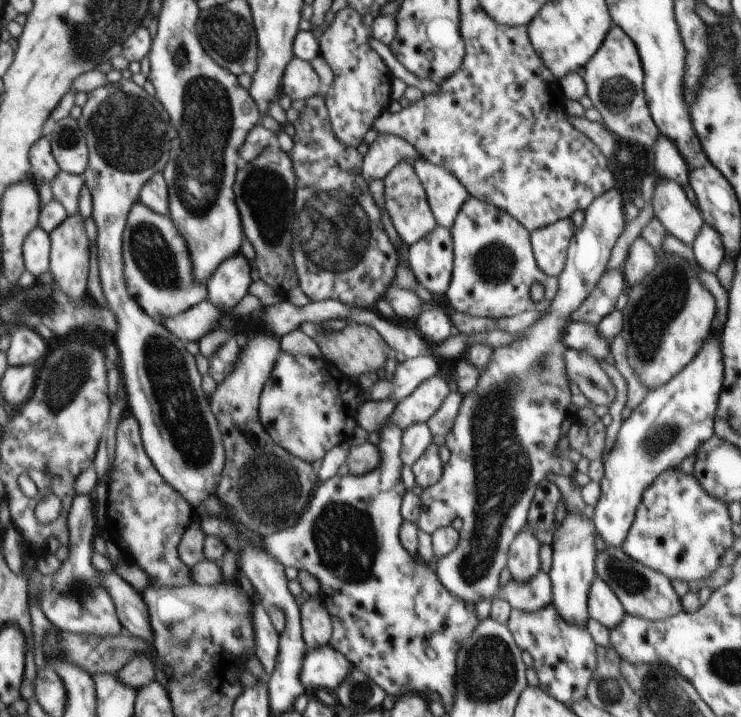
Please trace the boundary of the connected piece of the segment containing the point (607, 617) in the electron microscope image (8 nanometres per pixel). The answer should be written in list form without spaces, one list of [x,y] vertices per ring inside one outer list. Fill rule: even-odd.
[[[594,576],[592,580],[587,604],[588,616],[608,629],[616,628],[627,614],[616,594],[600,576]]]

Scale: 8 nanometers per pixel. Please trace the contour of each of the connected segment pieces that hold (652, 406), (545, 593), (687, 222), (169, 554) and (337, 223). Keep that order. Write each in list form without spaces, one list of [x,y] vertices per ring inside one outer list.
[[[708,336],[706,344],[702,346],[699,354],[688,364],[673,380],[660,386],[657,390],[648,393],[644,401],[632,410],[630,418],[624,420],[616,438],[614,448],[608,452],[606,462],[603,462],[604,477],[600,482],[601,496],[594,506],[592,518],[596,533],[606,546],[621,547],[628,537],[628,532],[634,523],[636,508],[642,502],[644,490],[666,470],[680,467],[684,459],[697,453],[715,433],[713,421],[717,412],[717,403],[724,380],[724,358],[720,336]]]
[[[543,571],[532,576],[528,582],[509,580],[505,586],[499,587],[499,595],[512,610],[536,612],[553,603],[551,578]]]
[[[656,178],[652,205],[667,233],[691,246],[705,221],[700,216],[701,211],[688,200],[682,186],[674,180]]]
[[[128,412],[122,417],[116,429],[115,454],[112,472],[108,472],[110,480],[106,499],[106,508],[108,508],[106,522],[108,524],[105,526],[105,531],[108,533],[109,539],[124,552],[125,558],[142,568],[150,576],[150,583],[154,586],[178,587],[193,584],[191,570],[178,558],[178,544],[182,540],[182,534],[192,522],[192,508],[190,508],[190,503],[168,484],[162,475],[158,474],[158,470],[150,462],[146,448],[142,446],[142,440],[140,440],[140,426],[138,426],[136,418],[130,416]]]
[[[316,92],[306,100],[306,106],[293,123],[294,146],[290,150],[296,176],[295,200],[292,208],[284,214],[282,204],[282,232],[284,222],[298,222],[298,234],[292,240],[292,258],[296,266],[299,288],[310,301],[334,300],[350,307],[368,308],[382,299],[391,283],[395,281],[399,260],[396,249],[385,232],[382,211],[375,204],[369,192],[369,184],[362,178],[363,156],[357,148],[348,148],[336,140],[328,122],[328,112],[323,94]]]

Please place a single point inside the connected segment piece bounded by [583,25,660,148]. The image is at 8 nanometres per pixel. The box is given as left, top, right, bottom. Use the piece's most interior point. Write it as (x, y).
(614, 77)

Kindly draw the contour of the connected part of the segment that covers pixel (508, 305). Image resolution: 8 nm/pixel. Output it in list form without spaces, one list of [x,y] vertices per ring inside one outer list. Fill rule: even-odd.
[[[469,197],[468,201],[464,202],[450,230],[454,261],[452,280],[450,280],[450,286],[444,294],[446,306],[449,309],[470,314],[474,318],[490,318],[497,321],[500,318],[516,316],[527,311],[538,313],[550,308],[552,300],[558,293],[559,282],[556,277],[547,276],[540,271],[533,254],[530,232],[525,230],[516,218],[512,218],[504,210],[500,210],[488,202]],[[534,282],[538,282],[544,287],[544,299],[540,302],[534,302],[530,297],[530,286]]]

